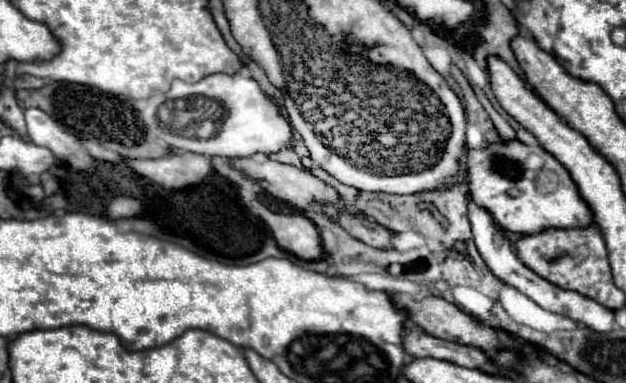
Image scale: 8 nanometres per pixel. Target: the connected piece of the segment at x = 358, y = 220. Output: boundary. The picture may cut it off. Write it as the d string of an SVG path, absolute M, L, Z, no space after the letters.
M362 213L356 215L340 215L340 219L334 219L336 223L340 223L352 237L360 239L362 243L376 247L376 249L392 249L392 231L388 231L386 227L380 227L376 221L366 219L366 217L358 217Z

